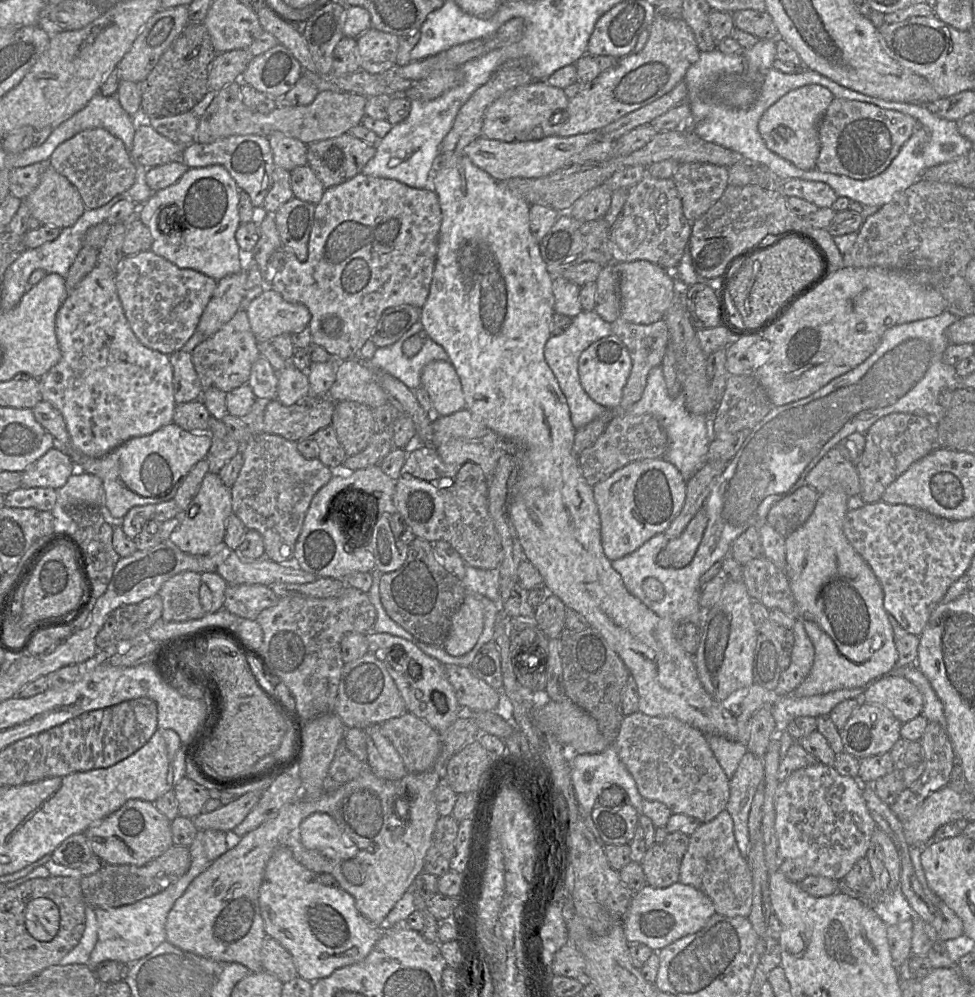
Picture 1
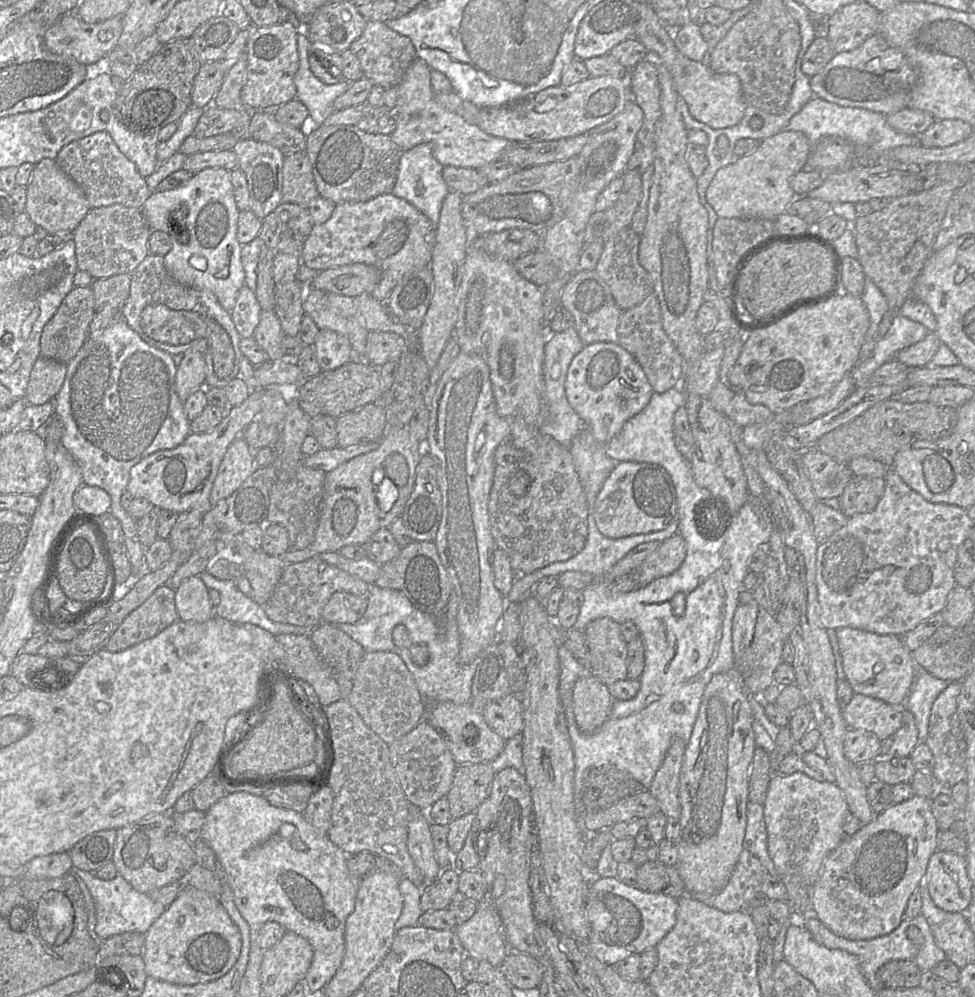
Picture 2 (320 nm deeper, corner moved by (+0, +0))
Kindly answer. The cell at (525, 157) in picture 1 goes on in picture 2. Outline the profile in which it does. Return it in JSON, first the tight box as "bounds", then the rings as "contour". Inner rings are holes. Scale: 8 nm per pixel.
{"bounds":[391,59,512,170],"contour":[[[416,59],[406,71],[398,87],[397,105],[391,109],[396,129],[391,140],[404,152],[422,143],[432,146],[434,158],[443,166],[478,170],[500,159],[512,144],[509,140],[483,132],[478,126],[467,123],[461,116],[449,112],[435,101],[430,82],[431,68],[422,59]]]}

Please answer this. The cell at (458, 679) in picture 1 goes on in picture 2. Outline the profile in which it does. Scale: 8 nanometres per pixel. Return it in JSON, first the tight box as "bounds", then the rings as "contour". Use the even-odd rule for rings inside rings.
{"bounds":[482,694,524,740],"contour":[[[510,694],[487,704],[482,715],[490,726],[504,740],[522,735],[524,729],[524,706],[519,696]]]}

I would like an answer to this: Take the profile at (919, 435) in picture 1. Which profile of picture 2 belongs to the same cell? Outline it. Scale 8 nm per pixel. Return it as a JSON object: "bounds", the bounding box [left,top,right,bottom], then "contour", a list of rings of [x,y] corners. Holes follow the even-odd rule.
{"bounds":[839,476,885,518],"contour":[[[854,476],[839,497],[840,510],[848,518],[872,512],[885,491],[885,477]]]}

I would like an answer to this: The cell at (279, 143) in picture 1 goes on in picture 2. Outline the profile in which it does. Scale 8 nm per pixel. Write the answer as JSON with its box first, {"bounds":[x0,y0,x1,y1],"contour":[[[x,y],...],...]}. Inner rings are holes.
{"bounds":[282,151,318,208],"contour":[[[305,151],[284,155],[282,200],[308,208],[318,196],[312,166]]]}

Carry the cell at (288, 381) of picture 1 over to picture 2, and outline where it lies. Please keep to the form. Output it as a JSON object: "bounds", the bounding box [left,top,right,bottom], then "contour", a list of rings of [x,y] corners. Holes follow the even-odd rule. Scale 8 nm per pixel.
{"bounds":[253,310,284,360],"contour":[[[262,310],[253,337],[258,345],[265,351],[267,360],[282,358],[281,341],[284,335],[275,311]]]}

